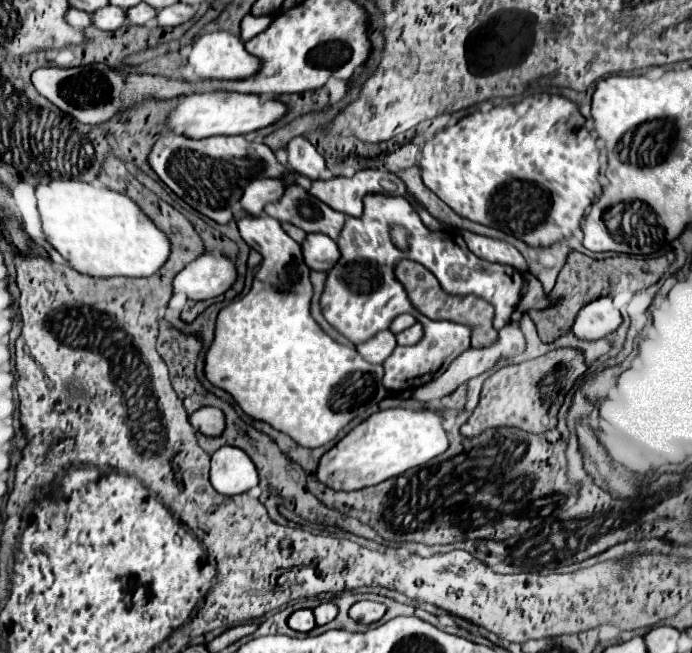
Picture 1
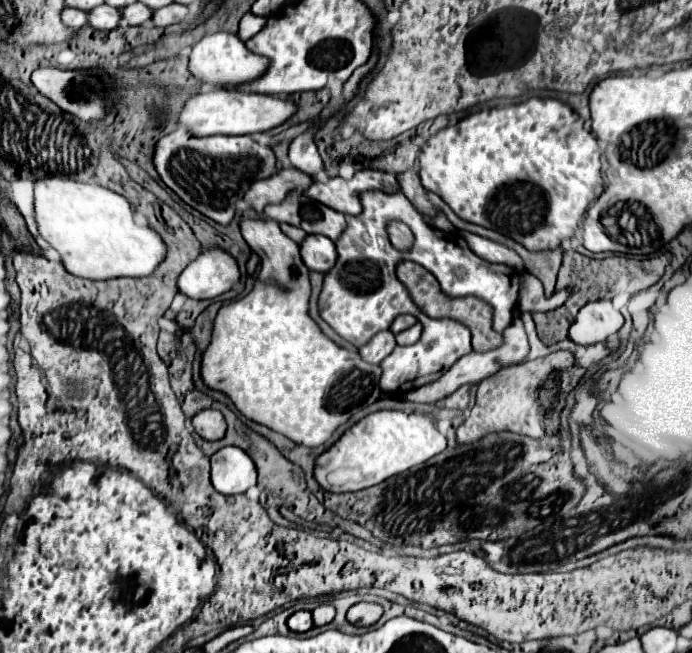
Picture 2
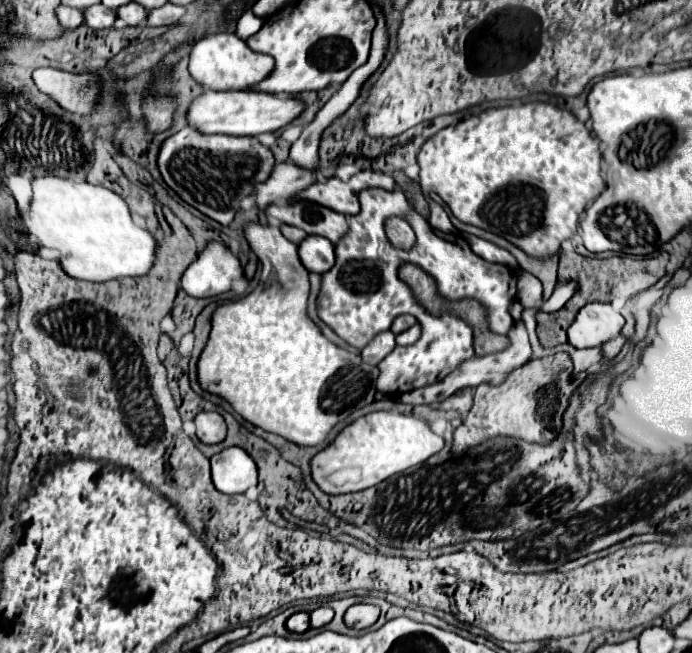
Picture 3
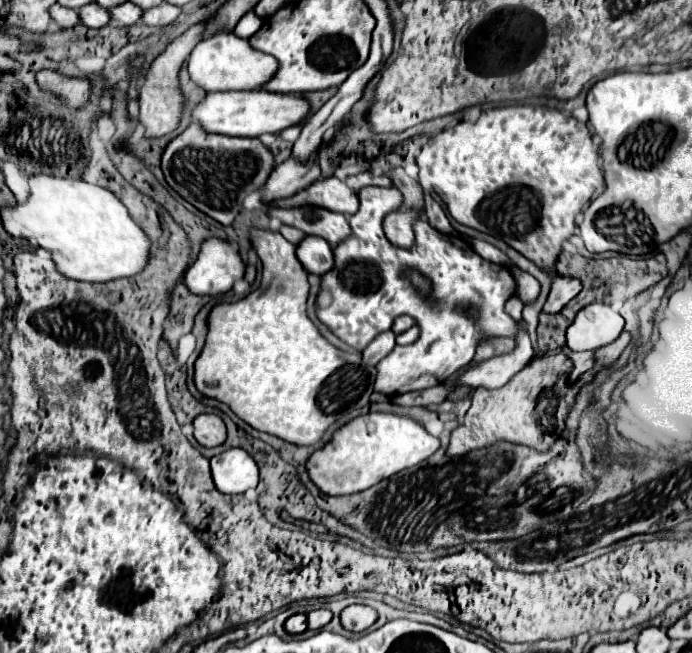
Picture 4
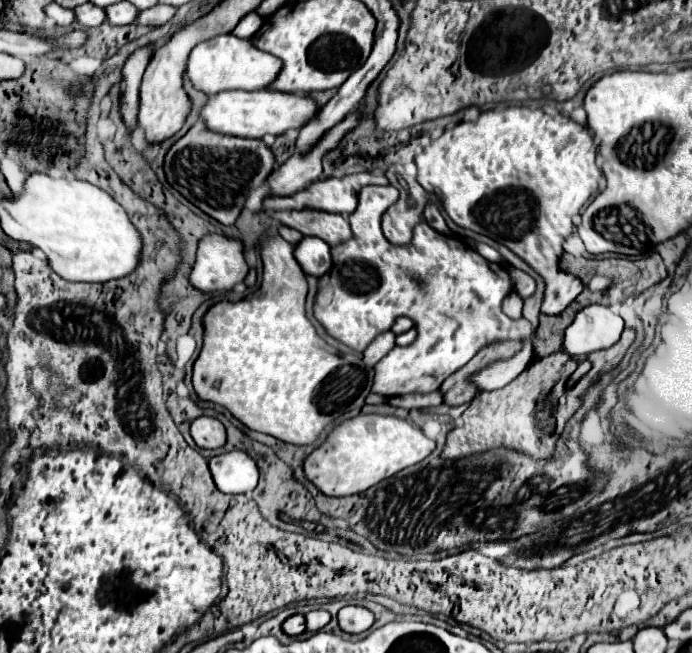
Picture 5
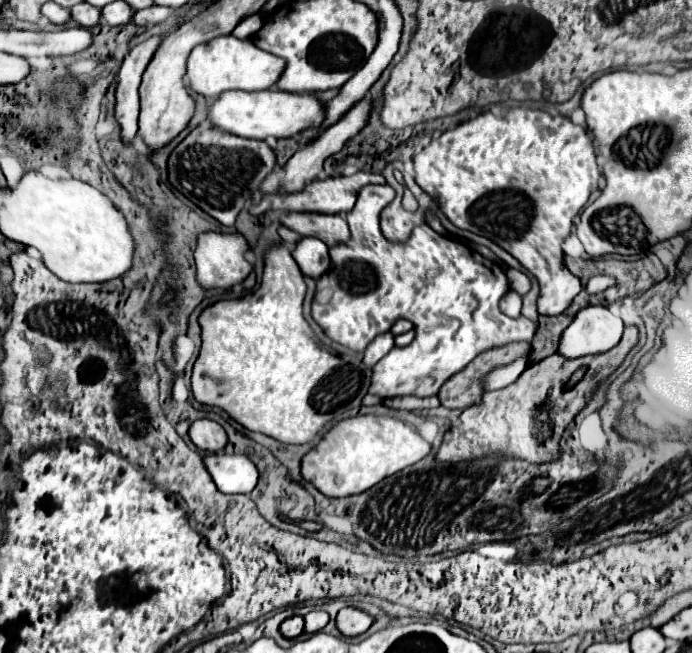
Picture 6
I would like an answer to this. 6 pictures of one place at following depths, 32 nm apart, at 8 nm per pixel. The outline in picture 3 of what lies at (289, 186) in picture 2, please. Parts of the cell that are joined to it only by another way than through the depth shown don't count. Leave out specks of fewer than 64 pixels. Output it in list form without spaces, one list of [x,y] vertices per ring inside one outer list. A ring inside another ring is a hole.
[[[294,162],[276,164],[272,176],[254,188],[258,196],[258,206],[266,208],[270,204],[286,204],[292,196],[316,182],[318,170],[304,170]]]

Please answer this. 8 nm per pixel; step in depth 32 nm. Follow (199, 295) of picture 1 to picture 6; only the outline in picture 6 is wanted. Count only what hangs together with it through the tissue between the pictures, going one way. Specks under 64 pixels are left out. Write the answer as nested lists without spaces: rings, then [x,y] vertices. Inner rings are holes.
[[[202,232],[198,236],[198,246],[194,252],[196,258],[196,268],[198,268],[198,282],[206,288],[232,288],[234,284],[240,284],[250,272],[252,272],[252,264],[244,258],[244,254],[248,252],[248,242],[242,234],[234,232],[234,234],[222,234],[222,232]]]

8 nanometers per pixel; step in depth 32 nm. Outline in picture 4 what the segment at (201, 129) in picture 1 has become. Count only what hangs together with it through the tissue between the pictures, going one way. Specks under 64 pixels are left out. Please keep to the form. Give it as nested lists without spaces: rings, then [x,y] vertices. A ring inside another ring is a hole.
[[[268,90],[252,92],[210,92],[194,108],[196,122],[202,124],[206,132],[258,138],[262,134],[280,134],[282,130],[304,122],[310,116],[310,102],[294,94],[276,94]]]

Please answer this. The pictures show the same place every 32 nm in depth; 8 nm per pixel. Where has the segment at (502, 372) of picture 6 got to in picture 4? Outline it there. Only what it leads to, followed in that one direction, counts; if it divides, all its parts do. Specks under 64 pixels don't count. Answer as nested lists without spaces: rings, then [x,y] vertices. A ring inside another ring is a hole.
[[[526,332],[518,334],[516,336],[516,350],[510,352],[510,354],[504,354],[504,356],[496,356],[496,358],[490,358],[474,368],[470,368],[466,374],[460,376],[458,384],[468,384],[468,386],[474,386],[474,388],[500,388],[502,384],[506,384],[514,372],[520,372],[532,358],[534,358],[534,350],[532,350],[532,344],[530,344],[530,338]]]

